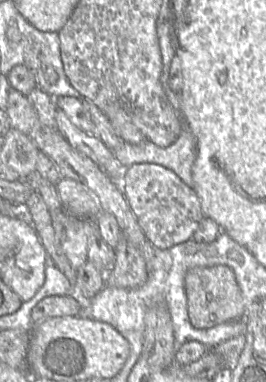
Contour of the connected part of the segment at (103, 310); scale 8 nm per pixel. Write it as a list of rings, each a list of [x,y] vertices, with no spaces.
[[[223,231],[212,243],[197,243],[191,238],[169,249],[162,250],[154,247],[154,254],[148,262],[147,279],[142,286],[134,289],[123,289],[105,285],[90,301],[83,303],[81,315],[108,323],[119,333],[143,332],[146,311],[154,304],[163,302],[171,316],[176,348],[189,341],[198,341],[205,345],[207,349],[212,349],[224,341],[245,334],[246,323],[242,319],[227,321],[207,329],[194,328],[188,316],[184,279],[187,272],[192,268],[215,265],[228,266],[237,277],[227,260],[230,258],[228,254],[233,251],[239,252],[240,247],[242,246]]]

